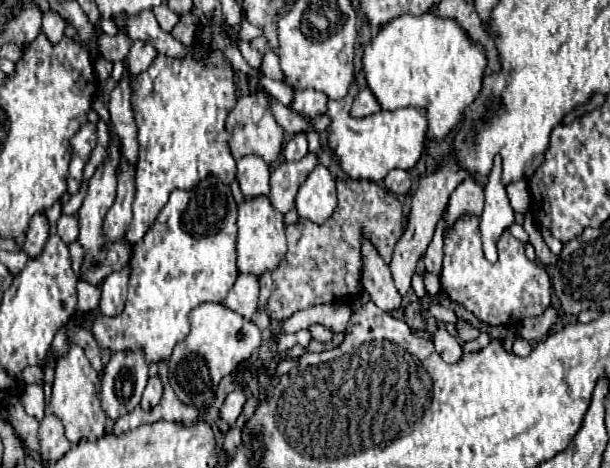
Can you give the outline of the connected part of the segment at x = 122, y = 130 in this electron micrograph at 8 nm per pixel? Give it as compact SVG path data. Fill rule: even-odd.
M125 72L123 78L119 80L117 88L111 92L109 112L111 112L111 122L115 128L115 134L121 144L121 154L131 166L135 166L137 154L139 154L139 142L137 142L137 128L135 128L129 98L131 98L131 90L129 90L129 80L127 80L127 72Z

